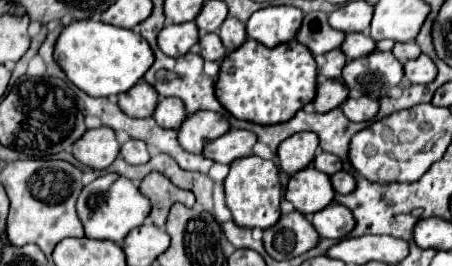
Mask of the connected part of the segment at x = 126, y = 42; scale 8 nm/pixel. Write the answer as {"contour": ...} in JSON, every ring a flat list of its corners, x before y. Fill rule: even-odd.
{"contour":[[79,20,63,28,55,46,55,60,67,78,85,94,117,96,133,88,145,76,155,56,147,40,135,30,123,30,95,20]]}

